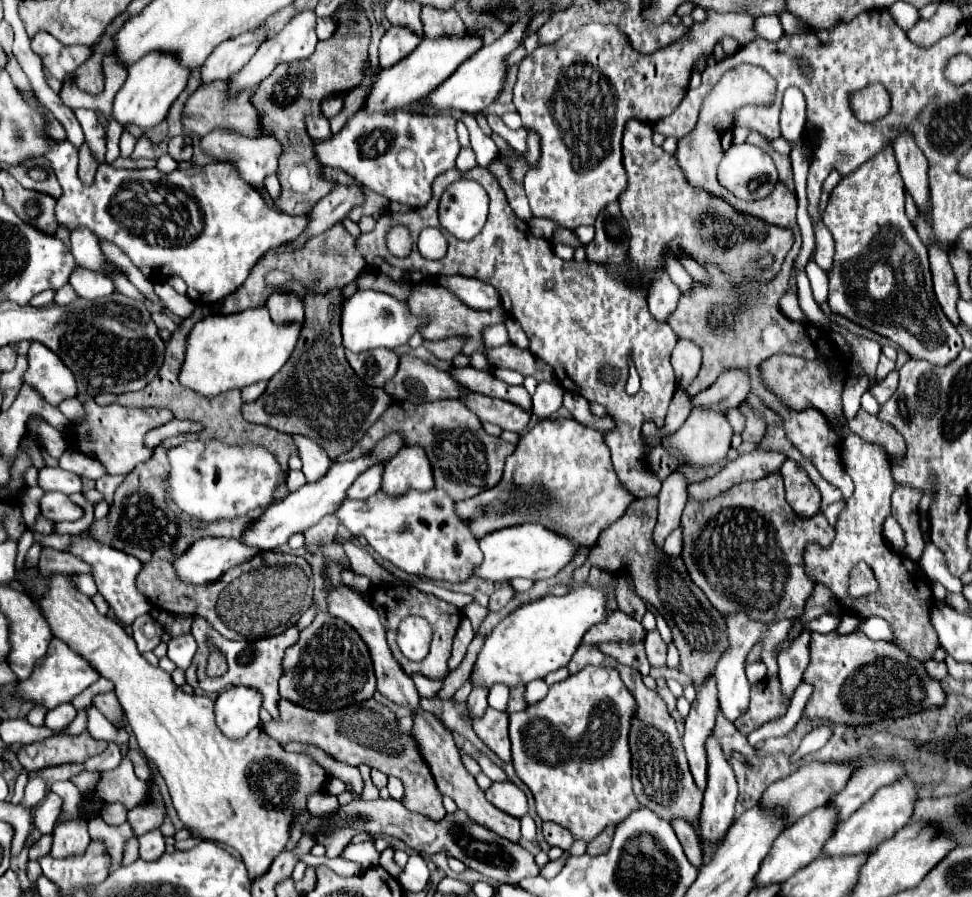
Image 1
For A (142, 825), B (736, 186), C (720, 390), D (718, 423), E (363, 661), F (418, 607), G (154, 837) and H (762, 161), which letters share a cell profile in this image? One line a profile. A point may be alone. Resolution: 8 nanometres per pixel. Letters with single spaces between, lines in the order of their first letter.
A
B H
C
D
E
F
G

